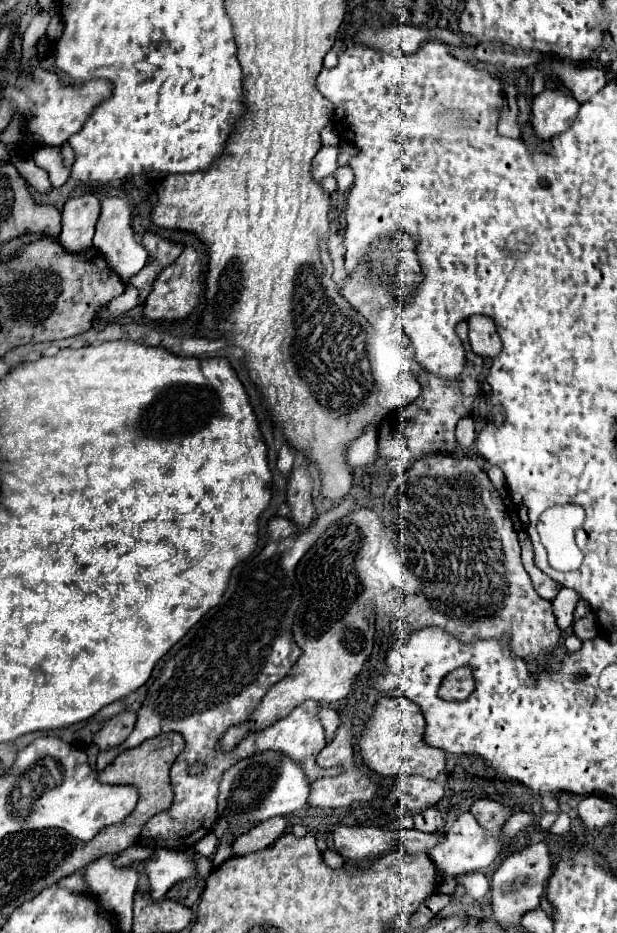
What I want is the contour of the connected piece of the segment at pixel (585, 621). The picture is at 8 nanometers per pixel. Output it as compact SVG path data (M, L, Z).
M593 612L584 618L574 622L573 632L581 641L590 640L597 636L598 620Z

